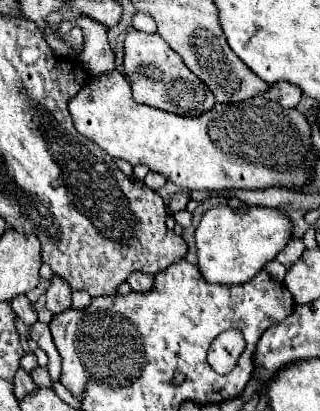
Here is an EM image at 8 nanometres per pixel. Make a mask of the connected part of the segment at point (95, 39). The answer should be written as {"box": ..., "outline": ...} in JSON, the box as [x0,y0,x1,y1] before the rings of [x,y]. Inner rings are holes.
{"box":[74,16,114,76],"outline":[[[76,16],[74,24],[84,32],[84,48],[80,52],[80,62],[90,76],[100,76],[114,68],[114,54],[106,40],[106,26],[90,16]]]}

